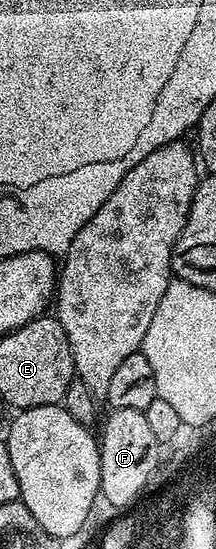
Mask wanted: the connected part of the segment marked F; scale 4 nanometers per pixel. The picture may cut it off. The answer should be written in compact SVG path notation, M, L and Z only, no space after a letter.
M112 409L107 412L108 420L104 428L98 431L100 444L100 491L106 493L111 503L120 509L128 509L133 506L145 494L146 488L152 483L159 463L160 442L158 437L150 430L144 412L138 409Z

